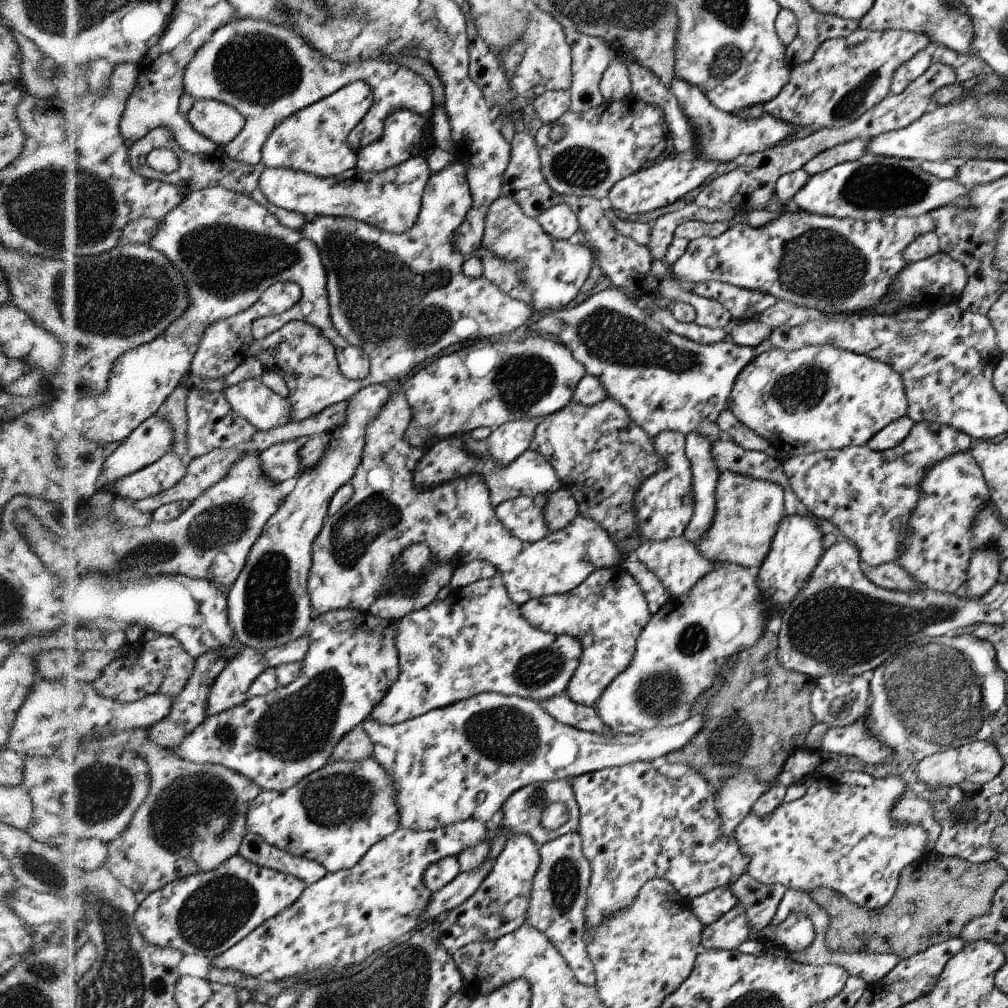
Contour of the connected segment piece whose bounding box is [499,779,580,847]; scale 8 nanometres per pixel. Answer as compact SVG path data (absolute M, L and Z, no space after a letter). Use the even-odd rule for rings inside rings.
M560 779L550 782L537 782L525 786L524 789L519 789L513 793L501 808L501 822L499 826L507 834L513 835L529 835L539 847L545 845L548 841L553 841L555 838L561 837L564 833L573 833L579 828L580 810L576 804L575 792L572 791L572 786L569 786L569 780ZM551 802L561 802L567 808L568 818L565 824L561 824L559 829L549 832L543 830L539 824L539 816L541 810L545 806L549 806Z

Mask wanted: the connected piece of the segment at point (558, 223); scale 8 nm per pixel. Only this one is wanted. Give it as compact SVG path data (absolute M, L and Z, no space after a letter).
M563 204L541 212L535 220L543 228L544 234L557 241L568 241L578 230L576 217L568 206Z

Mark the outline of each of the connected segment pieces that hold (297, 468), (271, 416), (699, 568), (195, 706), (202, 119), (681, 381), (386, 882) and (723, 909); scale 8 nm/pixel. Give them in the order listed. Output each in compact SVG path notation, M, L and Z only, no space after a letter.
M304 440L285 442L261 453L259 461L264 476L273 483L282 483L289 478L299 477L303 472L299 457L299 450L303 444Z
M259 379L228 387L224 394L233 411L258 430L267 431L292 422L292 403L267 388Z
M682 536L666 541L641 542L632 558L639 560L659 580L671 598L687 594L691 587L714 568L695 551L694 545Z
M217 652L205 654L197 659L193 677L187 684L185 691L175 698L172 713L161 723L148 730L148 738L154 744L169 750L178 748L180 743L187 739L187 736L190 736L209 716L207 710L211 690L228 664L229 661L226 660L226 657Z
M214 99L196 101L188 112L188 120L197 132L218 146L235 140L246 124L235 107Z
M614 287L611 288L611 290L607 288L606 290L597 292L597 294L593 294L593 296L587 298L584 302L581 302L581 304L573 304L570 307L550 311L548 314L545 314L545 316L541 316L538 321L529 324L528 328L530 330L527 331L527 333L536 333L538 331L539 333L545 332L546 336L549 334L555 336L555 338L559 340L558 343L567 347L573 358L584 367L584 372L595 376L599 380L599 383L605 390L606 397L613 398L616 402L619 402L621 406L624 407L624 410L628 412L628 418L631 419L633 423L636 423L637 426L651 438L655 438L658 433L662 433L665 430L671 430L679 432L683 436L690 432L697 432L698 434L704 435L710 442L719 441L719 439L723 437L719 424L717 423L720 414L728 409L729 395L731 394L732 387L736 383L736 378L743 372L744 367L756 357L753 349L747 346L737 345L730 341L729 338L711 345L704 345L703 343L697 344L694 341L689 341L683 336L674 334L673 332L665 332L663 326L653 320L653 317L648 314L646 310L637 308L621 290L615 289Z
M471 818L434 830L417 831L399 827L369 849L352 869L327 872L320 881L309 885L300 901L259 926L244 941L233 946L233 949L212 960L211 965L218 969L238 971L271 984L283 978L291 979L291 976L313 972L322 964L331 966L333 970L342 970L358 964L379 948L391 944L401 934L413 930L417 918L423 917L431 900L430 891L423 882L423 875L428 867L484 842L486 833L484 823Z
M727 887L709 890L709 893L701 894L701 897L689 899L692 914L703 925L716 922L723 914L729 913L737 900Z

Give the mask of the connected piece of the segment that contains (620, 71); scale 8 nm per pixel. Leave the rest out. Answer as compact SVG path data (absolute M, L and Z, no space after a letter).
M617 55L603 73L599 83L603 101L617 101L631 95L628 67L622 55Z

